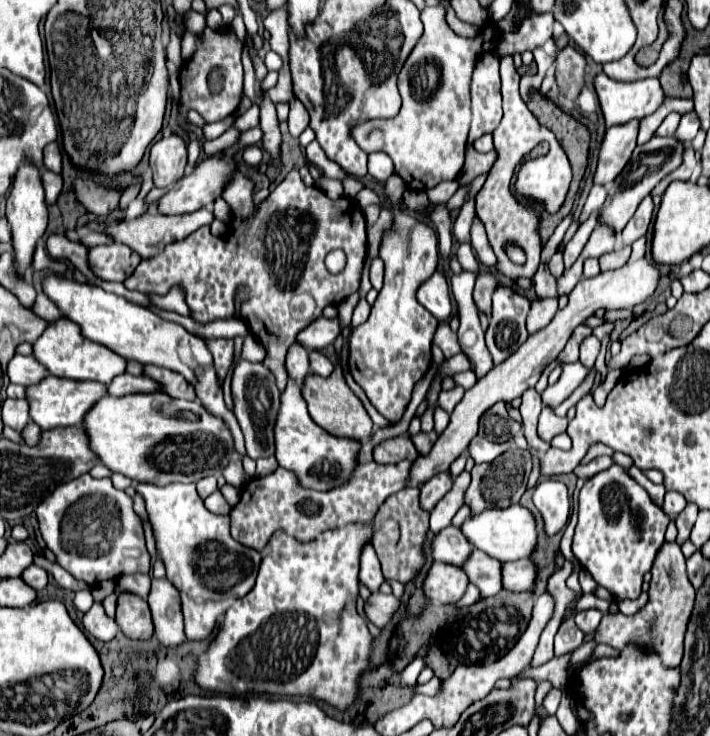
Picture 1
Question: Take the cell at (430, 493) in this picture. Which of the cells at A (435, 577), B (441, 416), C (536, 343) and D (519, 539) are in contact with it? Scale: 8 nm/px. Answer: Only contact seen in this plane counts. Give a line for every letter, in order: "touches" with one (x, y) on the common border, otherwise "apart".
A: apart
B: apart
C: touches (434, 475)
D: apart

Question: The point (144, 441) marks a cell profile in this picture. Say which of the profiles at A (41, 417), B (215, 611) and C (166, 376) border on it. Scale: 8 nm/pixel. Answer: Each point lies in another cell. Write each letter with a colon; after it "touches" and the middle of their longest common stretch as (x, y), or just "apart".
A: touches (93, 408)
B: touches (164, 485)
C: touches (178, 397)

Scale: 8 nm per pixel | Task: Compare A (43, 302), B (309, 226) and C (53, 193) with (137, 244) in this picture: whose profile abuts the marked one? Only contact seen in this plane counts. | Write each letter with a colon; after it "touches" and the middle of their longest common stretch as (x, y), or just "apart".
A: apart
B: touches (179, 239)
C: apart

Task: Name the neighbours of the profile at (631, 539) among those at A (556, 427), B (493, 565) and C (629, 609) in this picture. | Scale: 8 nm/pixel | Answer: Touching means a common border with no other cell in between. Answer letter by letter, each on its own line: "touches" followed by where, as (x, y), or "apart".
A: apart
B: apart
C: touches (627, 599)

